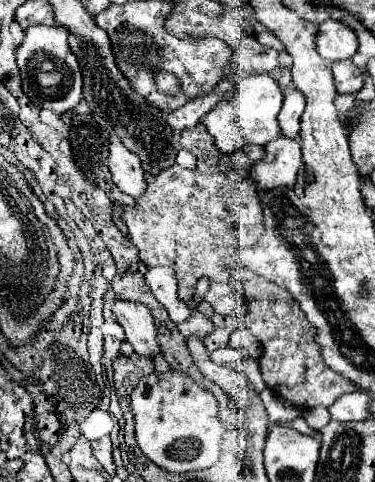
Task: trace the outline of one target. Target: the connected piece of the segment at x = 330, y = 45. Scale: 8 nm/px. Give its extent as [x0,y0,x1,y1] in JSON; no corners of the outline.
[316,20,358,62]

